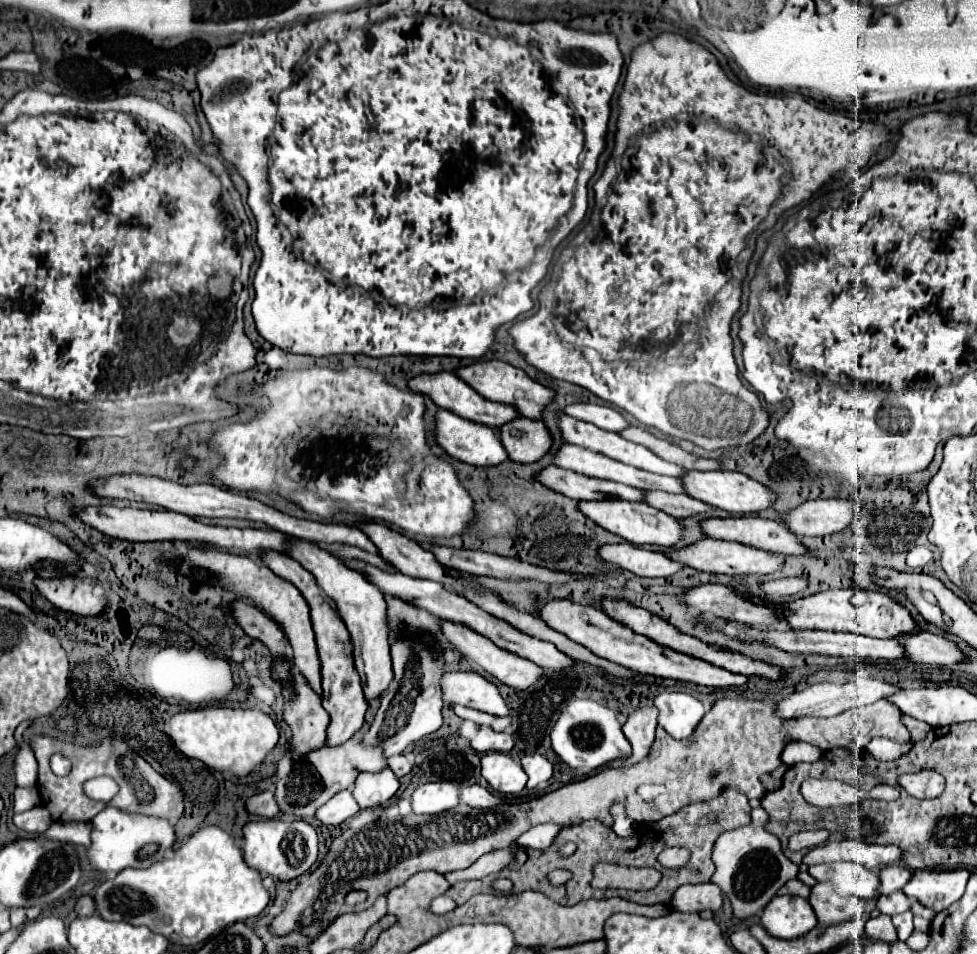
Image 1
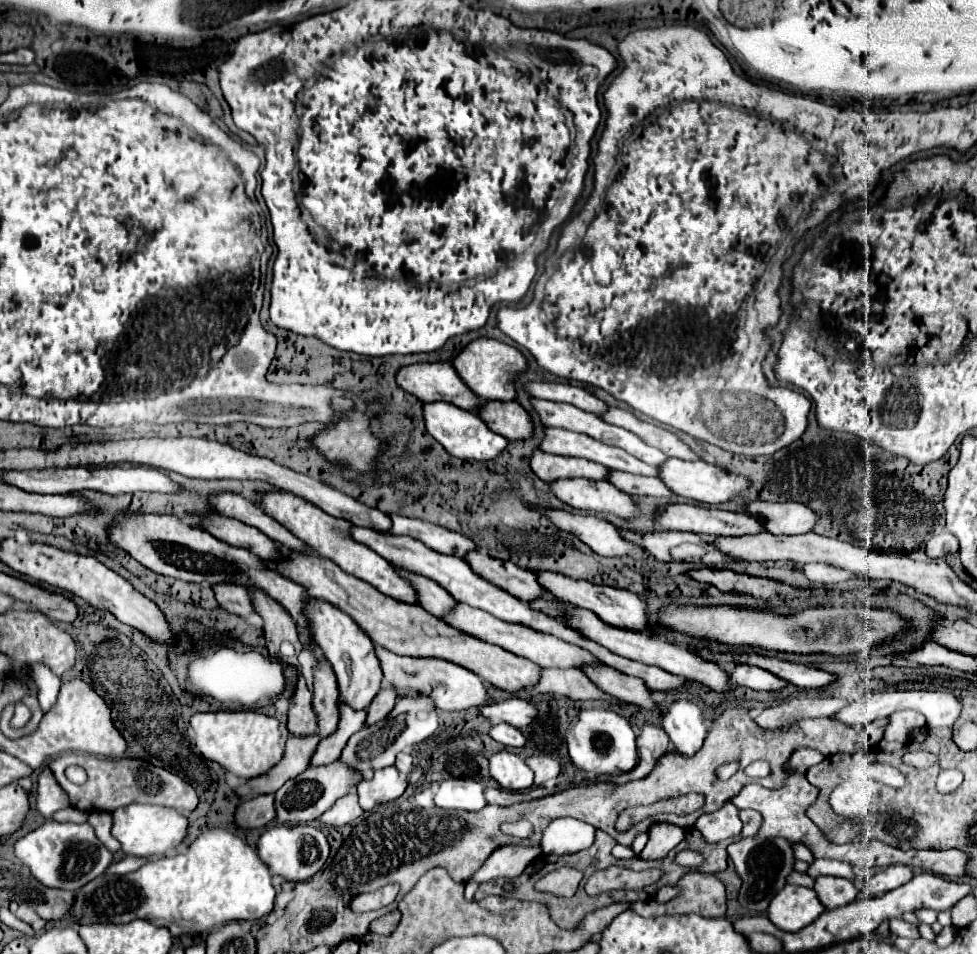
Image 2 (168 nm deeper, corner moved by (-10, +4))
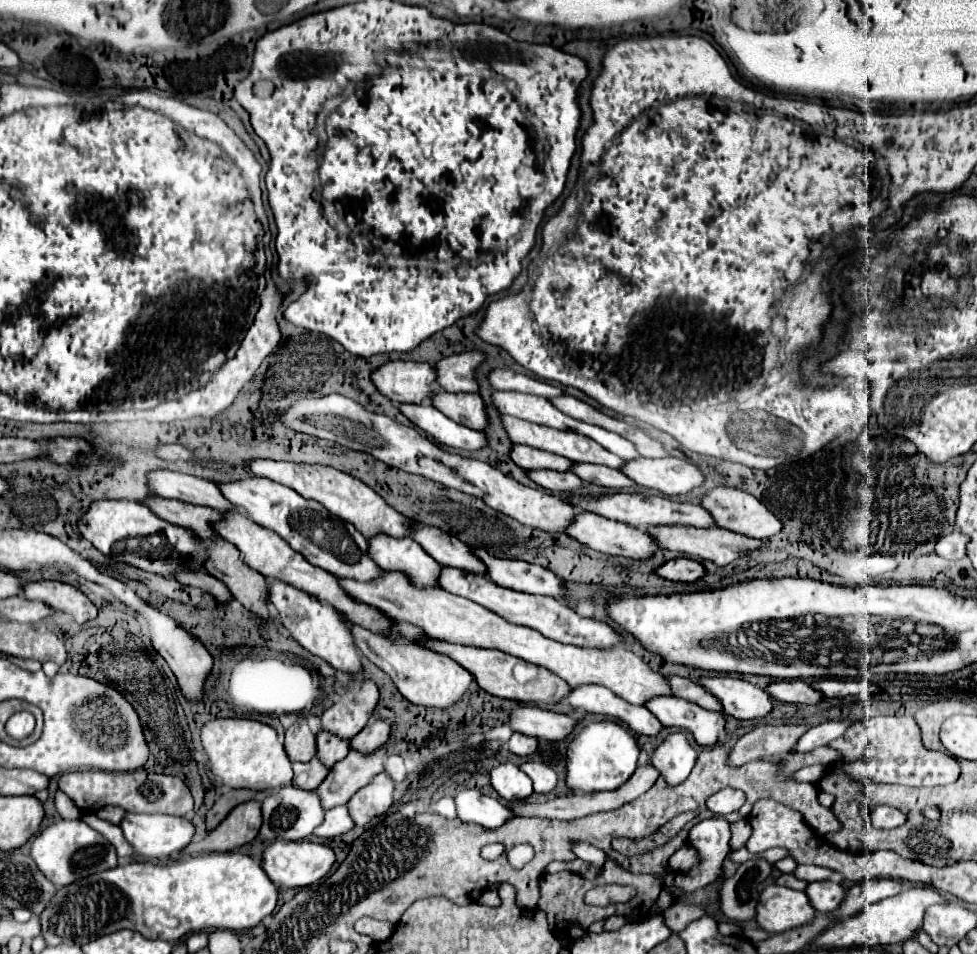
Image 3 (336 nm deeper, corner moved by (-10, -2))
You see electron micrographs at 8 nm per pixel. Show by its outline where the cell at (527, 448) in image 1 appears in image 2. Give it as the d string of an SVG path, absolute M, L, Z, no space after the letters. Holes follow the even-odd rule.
M487 401L477 415L489 423L491 431L501 433L509 441L525 441L533 437L533 419L517 401Z

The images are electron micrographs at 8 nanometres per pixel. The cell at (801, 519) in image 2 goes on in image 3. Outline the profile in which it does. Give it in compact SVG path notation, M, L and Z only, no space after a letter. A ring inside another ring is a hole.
M725 485L713 487L711 491L707 491L701 497L699 503L701 503L703 509L707 509L711 513L717 527L741 533L745 537L767 539L767 537L779 533L779 529L781 529L781 521L763 503L759 503L753 495L749 495L749 493L741 491L741 489L733 489L733 487L725 487Z

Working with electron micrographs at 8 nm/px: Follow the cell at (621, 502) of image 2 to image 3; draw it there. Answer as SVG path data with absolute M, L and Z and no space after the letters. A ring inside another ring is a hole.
M551 469L529 471L529 479L539 483L539 487L543 487L547 491L553 491L553 493L559 493L559 495L573 493L577 487L581 487L581 479L577 475L557 473L557 471L551 471Z

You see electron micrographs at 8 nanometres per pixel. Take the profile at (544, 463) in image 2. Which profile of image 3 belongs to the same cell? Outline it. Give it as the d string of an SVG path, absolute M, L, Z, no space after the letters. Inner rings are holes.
M513 445L509 457L519 465L523 467L525 471L531 471L531 469L555 469L555 471L569 471L571 467L571 461L567 461L565 457L561 455L555 455L555 453L545 453L545 451L539 451L539 449L529 449L529 445Z

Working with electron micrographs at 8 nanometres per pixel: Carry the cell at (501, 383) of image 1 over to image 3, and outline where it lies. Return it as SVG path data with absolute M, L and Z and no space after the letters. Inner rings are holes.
M461 353L461 355L439 359L435 363L437 385L453 393L461 393L461 391L477 393L473 369L479 367L481 361L483 361L483 353Z

